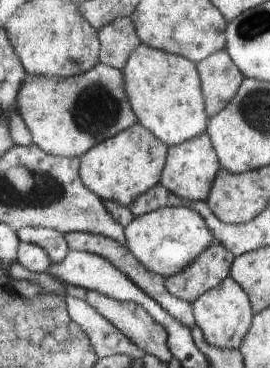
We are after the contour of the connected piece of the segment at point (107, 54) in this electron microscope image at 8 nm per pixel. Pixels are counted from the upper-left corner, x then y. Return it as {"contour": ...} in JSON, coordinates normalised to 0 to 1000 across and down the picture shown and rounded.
{"contour":[[[489,46],[444,49],[367,82],[370,171],[452,190],[474,158],[526,120]]]}

